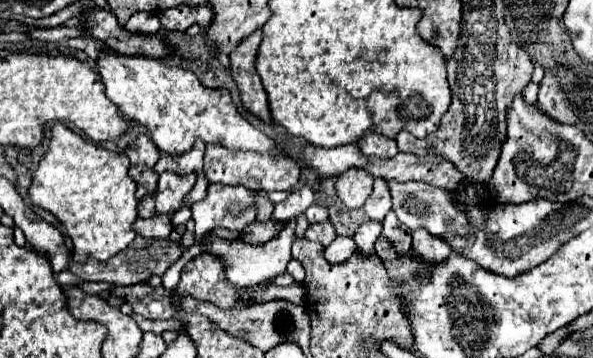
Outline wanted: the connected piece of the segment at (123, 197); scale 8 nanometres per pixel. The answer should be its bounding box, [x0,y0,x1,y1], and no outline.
[30,123,138,261]

